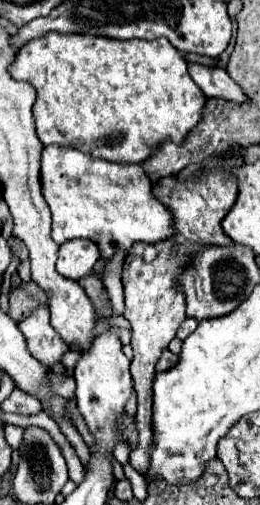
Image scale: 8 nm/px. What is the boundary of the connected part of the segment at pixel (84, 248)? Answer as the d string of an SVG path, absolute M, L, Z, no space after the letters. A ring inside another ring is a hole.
M74 239L70 243L60 245L56 269L64 277L72 281L80 281L82 277L94 271L98 259L100 259L100 251L94 243L90 243L90 239Z

